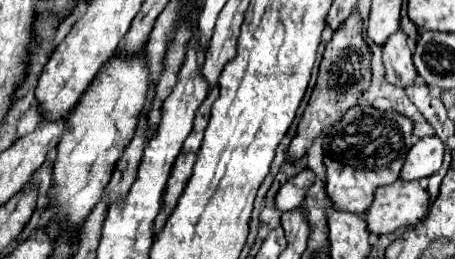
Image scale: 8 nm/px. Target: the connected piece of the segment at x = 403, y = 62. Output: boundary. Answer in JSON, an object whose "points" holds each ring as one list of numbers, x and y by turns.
{"points":[[396,31,382,47,382,63,388,83,396,87,408,87,416,83,412,51,408,49,406,35,402,31]]}

